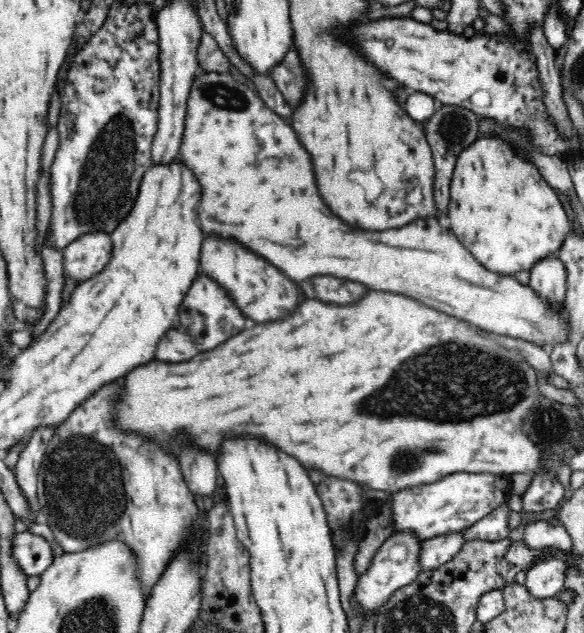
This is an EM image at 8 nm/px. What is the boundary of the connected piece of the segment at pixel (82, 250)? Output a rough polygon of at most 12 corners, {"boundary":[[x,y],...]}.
{"boundary":[[89,232],[62,249],[63,273],[76,284],[109,264],[113,241]]}

